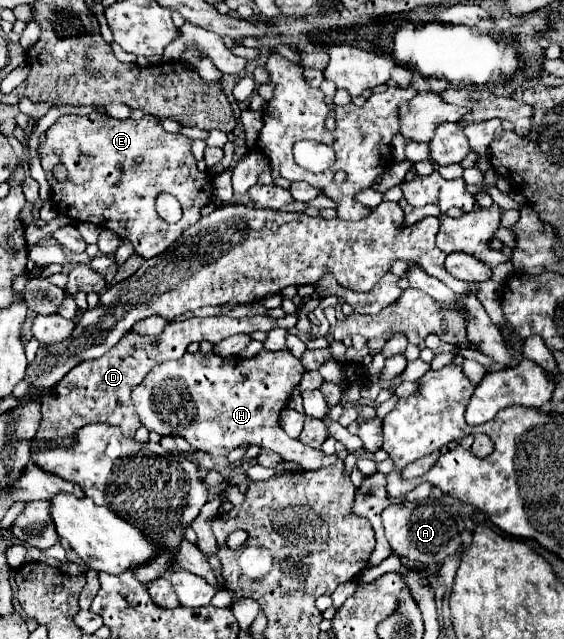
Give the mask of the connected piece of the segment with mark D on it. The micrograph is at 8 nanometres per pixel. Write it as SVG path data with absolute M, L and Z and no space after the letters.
M287 314L283 318L271 318L271 316L253 316L253 318L229 318L229 316L209 316L209 318L189 318L185 322L169 322L169 326L159 336L139 336L139 334L125 334L121 342L111 348L105 356L97 360L87 360L71 368L63 380L41 400L41 424L35 434L39 440L47 438L65 438L71 436L75 430L87 426L93 422L119 426L121 432L127 438L133 438L141 422L137 420L137 412L131 402L131 390L161 362L177 360L185 354L187 346L191 342L203 342L209 340L217 344L219 340L225 340L239 332L271 332L273 328L285 328L291 330L297 326L299 316Z

